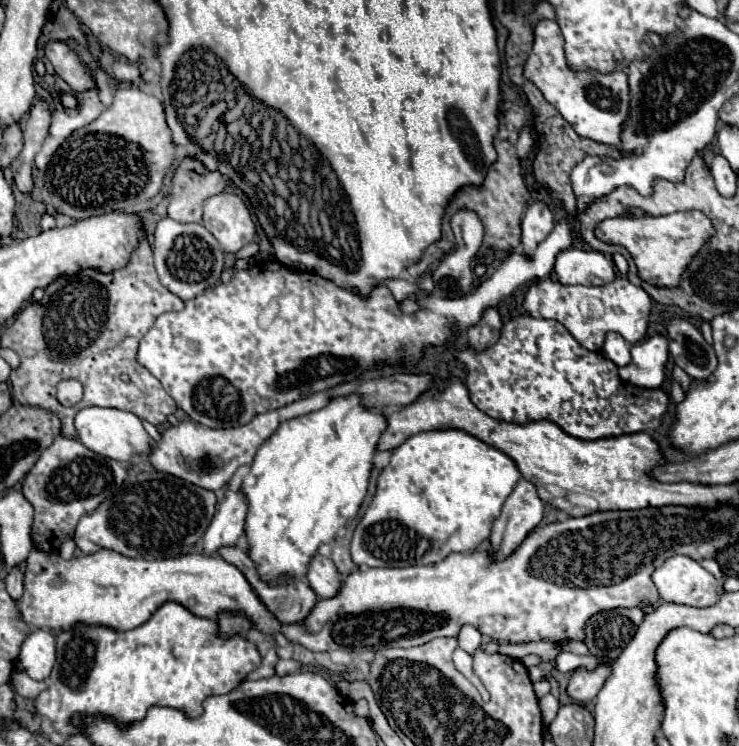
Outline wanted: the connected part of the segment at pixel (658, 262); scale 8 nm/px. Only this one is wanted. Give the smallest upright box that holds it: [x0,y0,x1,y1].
[595,210,713,286]

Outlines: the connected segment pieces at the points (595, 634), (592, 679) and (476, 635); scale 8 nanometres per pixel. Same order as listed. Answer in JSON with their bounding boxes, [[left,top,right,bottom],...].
[[585,608,643,660],[567,666,611,704],[457,626,483,656]]

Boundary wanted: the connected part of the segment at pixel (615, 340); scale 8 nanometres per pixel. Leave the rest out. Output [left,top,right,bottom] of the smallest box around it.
[603,332,631,368]

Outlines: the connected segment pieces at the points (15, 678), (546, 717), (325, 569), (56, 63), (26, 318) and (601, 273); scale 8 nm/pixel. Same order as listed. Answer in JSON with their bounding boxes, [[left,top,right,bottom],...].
[[11,672,47,698],[539,694,559,722],[307,554,343,598],[43,42,93,92],[1,234,183,438],[555,248,617,286]]

